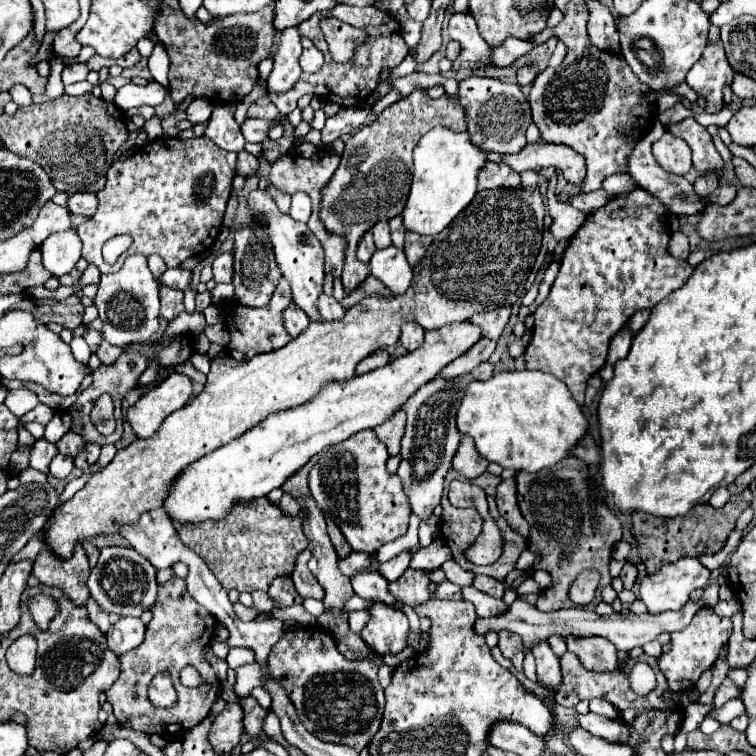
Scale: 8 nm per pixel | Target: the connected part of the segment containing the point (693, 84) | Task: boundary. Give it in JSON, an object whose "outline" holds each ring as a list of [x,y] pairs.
{"outline":[[[721,43],[707,45],[701,59],[689,69],[687,85],[701,97],[707,99],[707,111],[717,113],[723,109],[723,93],[721,87],[729,85],[733,79],[733,69],[725,59],[725,51]]]}

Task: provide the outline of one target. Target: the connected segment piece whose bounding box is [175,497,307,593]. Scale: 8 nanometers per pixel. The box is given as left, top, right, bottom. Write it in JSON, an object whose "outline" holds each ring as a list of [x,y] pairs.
{"outline":[[[267,497],[251,499],[249,503],[239,503],[233,507],[227,519],[217,523],[195,523],[195,525],[175,525],[181,541],[191,547],[207,567],[213,571],[217,581],[229,591],[267,591],[271,581],[283,573],[293,571],[297,553],[307,547],[307,539],[301,531],[303,515],[295,519],[281,513],[279,507],[269,503]]]}

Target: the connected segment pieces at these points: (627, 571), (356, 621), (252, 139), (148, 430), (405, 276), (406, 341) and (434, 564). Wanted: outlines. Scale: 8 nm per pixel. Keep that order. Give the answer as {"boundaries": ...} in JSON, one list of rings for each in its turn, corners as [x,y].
{"boundaries":[[[[625,563],[625,567],[623,567],[623,571],[621,571],[619,577],[623,579],[625,589],[631,589],[635,585],[635,579],[637,579],[637,569],[631,563]]],[[[353,611],[349,619],[351,619],[351,621],[349,621],[351,629],[353,629],[355,633],[359,633],[359,631],[367,625],[367,621],[369,621],[369,613],[367,613],[367,611]]],[[[245,119],[241,131],[249,143],[263,143],[269,137],[269,129],[273,125],[283,125],[281,121],[265,121],[265,119]]],[[[171,373],[155,389],[145,393],[133,407],[129,407],[127,419],[137,437],[153,435],[161,421],[181,409],[191,397],[191,379],[183,373]]],[[[393,245],[373,253],[369,261],[371,275],[377,277],[393,295],[403,295],[413,279],[413,269],[409,267],[405,253]]],[[[407,323],[403,325],[401,329],[401,339],[399,343],[407,349],[407,351],[415,351],[423,345],[423,339],[425,339],[425,329],[417,323]]],[[[435,539],[429,547],[417,549],[411,557],[411,569],[423,571],[423,569],[437,569],[441,567],[447,559],[451,559],[449,555],[449,547],[443,539]]]]}

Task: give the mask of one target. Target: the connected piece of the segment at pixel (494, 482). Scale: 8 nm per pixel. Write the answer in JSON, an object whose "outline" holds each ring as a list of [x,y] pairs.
{"outline":[[[483,473],[483,475],[479,475],[477,479],[471,479],[471,483],[483,487],[483,491],[487,493],[489,511],[497,511],[497,505],[495,505],[495,487],[501,483],[501,477],[491,475],[491,473]]]}

